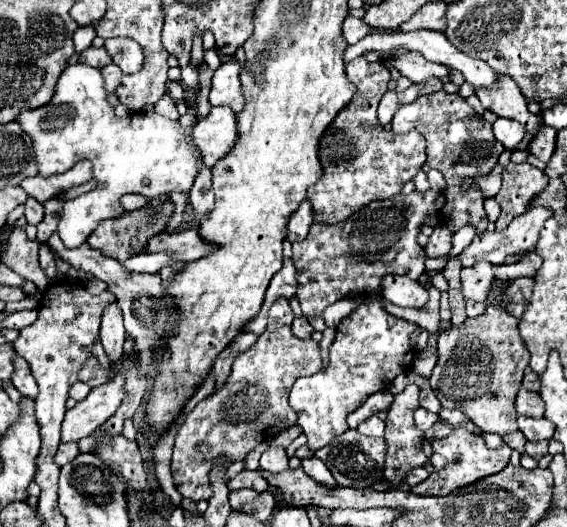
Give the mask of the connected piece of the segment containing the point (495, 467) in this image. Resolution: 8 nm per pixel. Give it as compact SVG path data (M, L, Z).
M455 431L445 441L435 441L433 451L447 457L449 465L443 471L433 471L423 483L419 483L419 485L415 485L411 489L411 491L415 491L417 495L423 495L423 497L425 495L443 497L443 495L449 495L455 489L471 485L471 483L475 483L475 481L479 481L479 479L483 479L487 475L495 475L495 473L499 473L499 471L503 471L507 467L509 455L511 455L511 449L507 445L501 445L497 449L489 449L481 435L475 437L475 435L465 433L465 431Z

